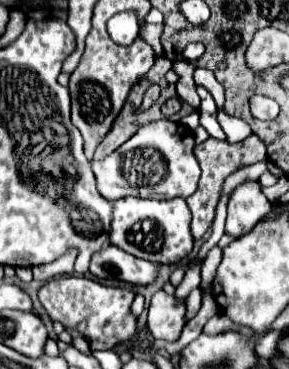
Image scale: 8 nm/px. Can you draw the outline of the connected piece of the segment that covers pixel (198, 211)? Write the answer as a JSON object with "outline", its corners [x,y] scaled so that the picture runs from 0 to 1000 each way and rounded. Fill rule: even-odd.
{"outline":[[[858,369],[841,382],[810,390],[720,377],[720,382],[671,398],[671,420],[678,420],[685,442],[692,442],[699,480],[692,480],[678,523],[657,528],[644,539],[644,550],[651,550],[657,572],[664,572],[664,637],[671,637],[671,648],[699,648],[713,637],[713,626],[727,621],[734,599],[740,599],[740,566],[747,566],[747,550],[754,550],[754,534],[761,534],[768,491],[796,469],[810,469],[830,447],[869,447],[910,436],[927,428],[927,420],[917,390],[893,369]]]}

